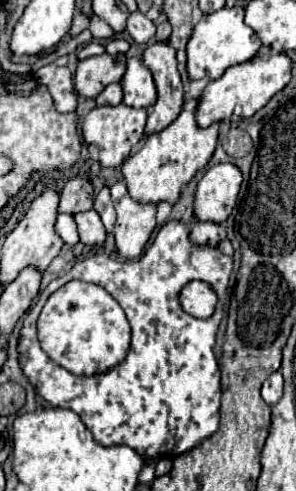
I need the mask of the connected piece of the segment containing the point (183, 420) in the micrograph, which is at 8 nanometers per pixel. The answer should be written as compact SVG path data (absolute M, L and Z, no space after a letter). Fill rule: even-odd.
M175 219L167 221L159 229L153 245L149 249L145 249L145 253L139 259L137 257L135 259L117 259L117 257L109 257L105 253L95 253L91 257L85 257L85 259L77 261L67 275L51 281L45 287L45 291L39 293L37 303L29 309L29 313L23 321L19 347L17 347L19 355L21 355L19 357L21 369L29 377L29 381L33 383L37 393L51 407L63 407L63 409L75 411L81 417L81 421L85 423L85 427L93 433L93 437L99 445L129 445L145 461L159 461L163 457L175 459L183 453L189 453L189 451L197 449L205 439L215 435L219 429L219 399L222 396L221 373L215 353L213 353L213 345L215 345L219 323L225 316L227 283L229 283L231 271L233 271L231 257L225 257L215 247L193 243L189 239L189 225L183 221L175 221ZM73 279L101 285L111 297L117 299L117 303L123 307L127 321L131 325L131 347L127 351L127 357L119 365L109 369L107 373L89 375L89 377L73 375L67 369L59 367L55 361L51 361L49 355L39 345L39 339L37 339L39 311L43 309L45 301L49 299L49 295L53 291L57 291L59 287L63 287L65 283L69 283ZM189 281L205 281L213 289L217 289L219 301L217 301L217 309L211 317L197 319L183 311L183 307L179 303L179 293Z

